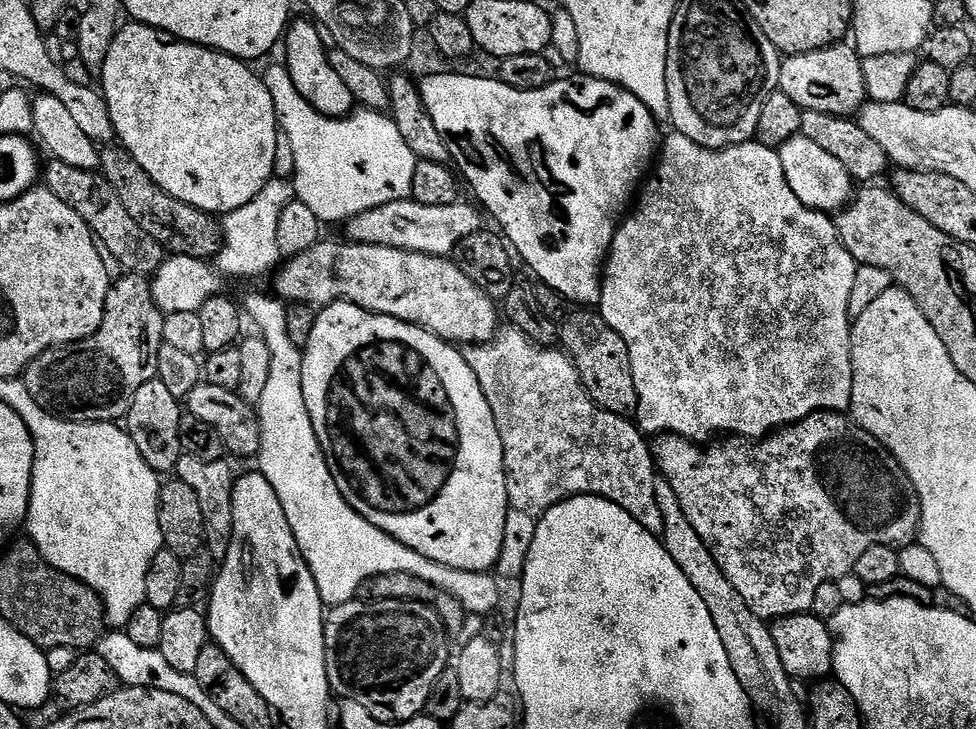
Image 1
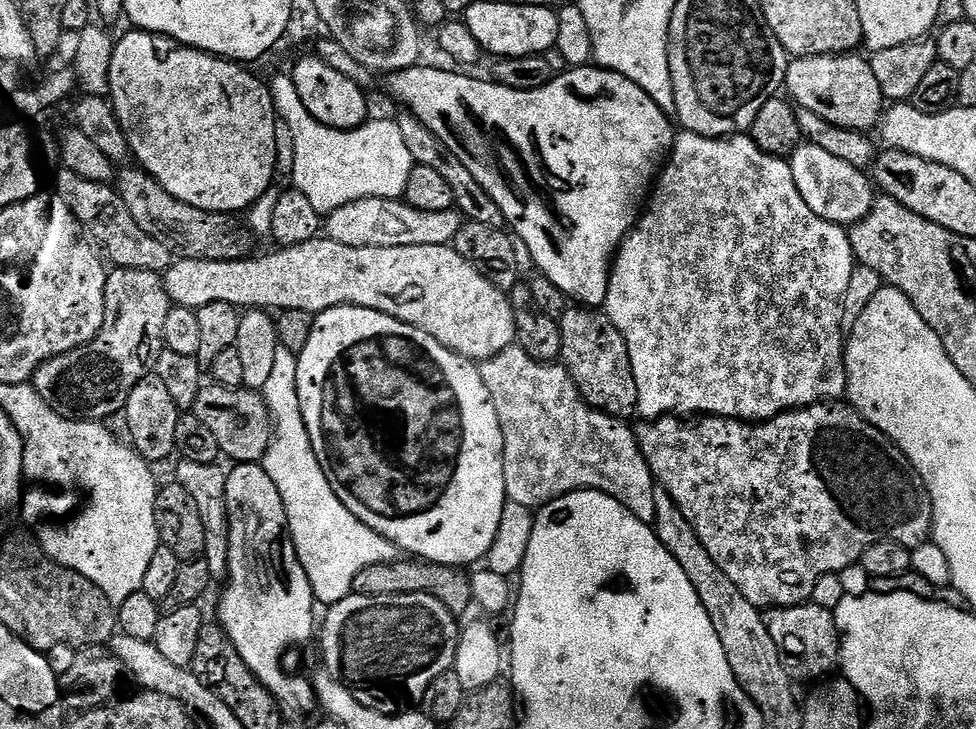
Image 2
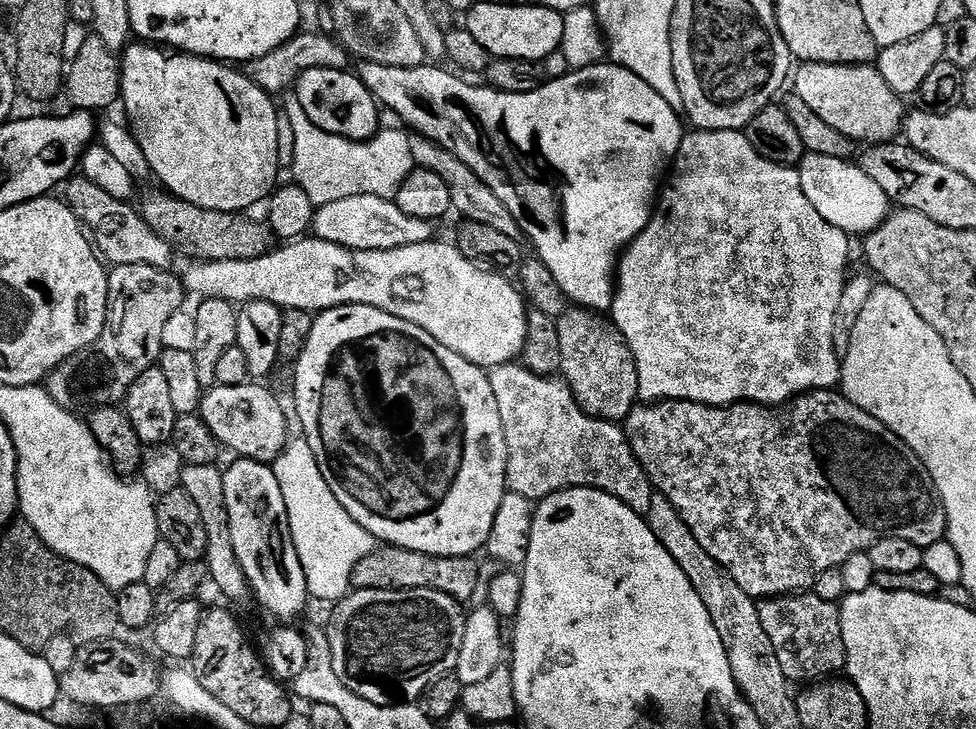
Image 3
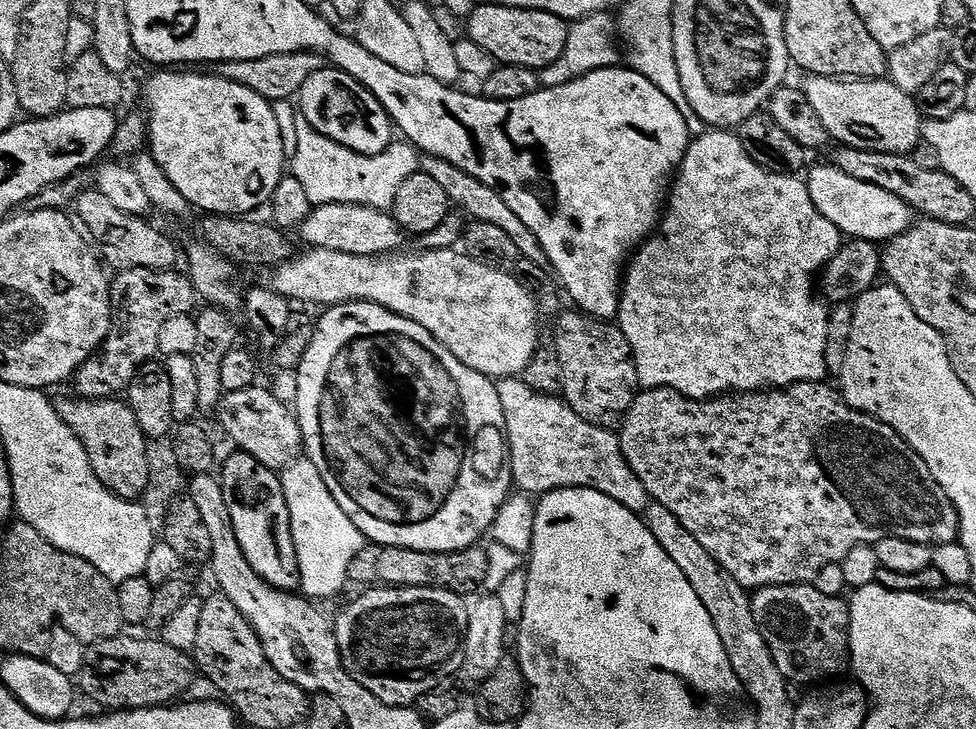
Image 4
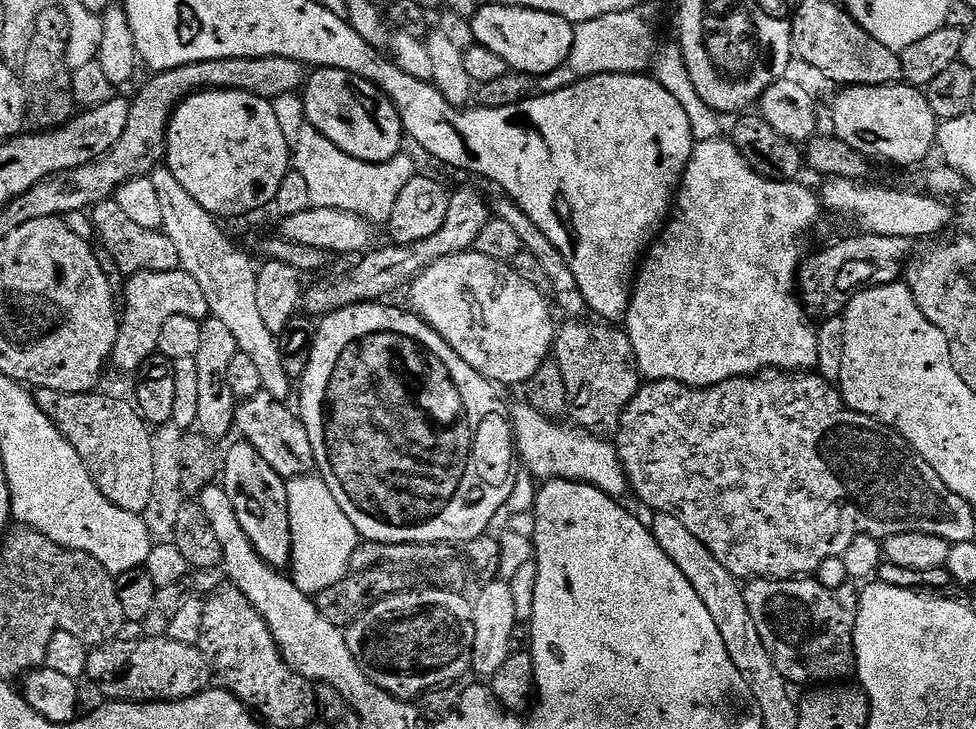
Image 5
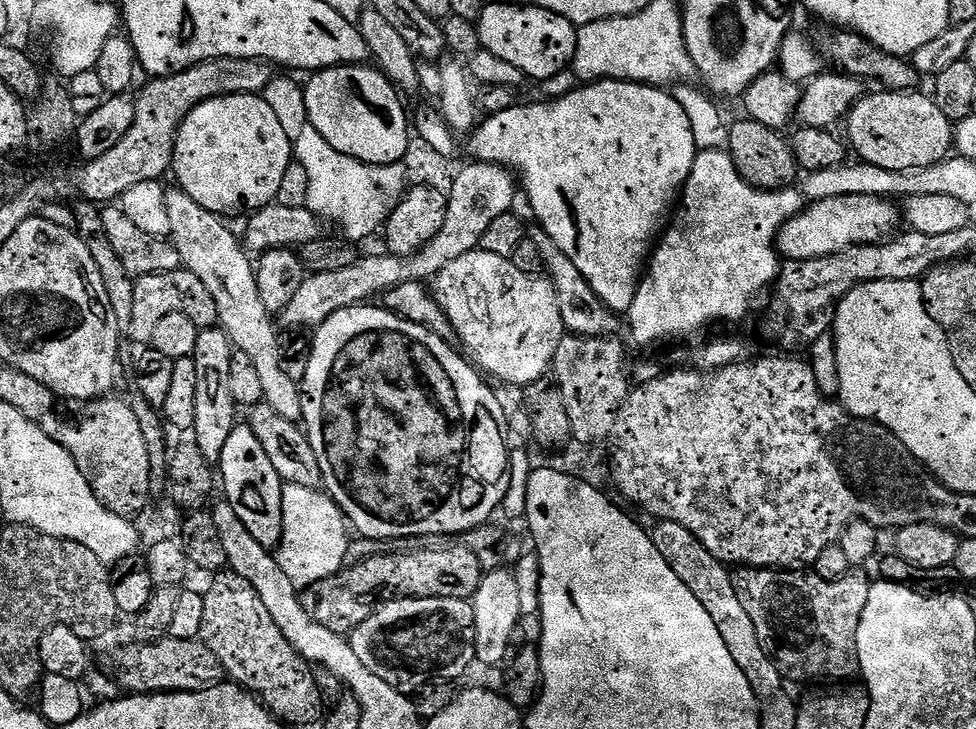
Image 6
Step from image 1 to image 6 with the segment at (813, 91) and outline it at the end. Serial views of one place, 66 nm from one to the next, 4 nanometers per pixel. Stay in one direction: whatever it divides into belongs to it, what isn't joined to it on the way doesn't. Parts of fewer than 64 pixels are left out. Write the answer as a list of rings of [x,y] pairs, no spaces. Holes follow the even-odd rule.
[[[920,90],[878,91],[865,94],[846,117],[847,143],[855,155],[856,152],[860,155],[857,157],[863,163],[882,166],[882,170],[914,170],[914,166],[934,166],[948,159],[954,148],[954,124],[946,118],[946,114],[942,114],[942,110],[938,110],[931,95],[924,93],[923,96]]]

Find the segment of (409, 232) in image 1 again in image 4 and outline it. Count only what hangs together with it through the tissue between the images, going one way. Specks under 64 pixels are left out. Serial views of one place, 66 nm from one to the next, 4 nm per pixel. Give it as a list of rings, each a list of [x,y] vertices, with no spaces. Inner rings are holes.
[[[321,204],[313,207],[303,222],[298,235],[305,240],[308,248],[338,250],[338,254],[358,254],[382,258],[393,253],[396,247],[406,239],[403,228],[392,217],[391,211],[357,204]]]

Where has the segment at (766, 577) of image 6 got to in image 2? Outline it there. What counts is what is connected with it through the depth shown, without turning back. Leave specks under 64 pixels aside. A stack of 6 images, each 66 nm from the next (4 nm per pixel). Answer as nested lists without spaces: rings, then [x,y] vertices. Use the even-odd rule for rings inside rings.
[[[814,603],[796,607],[769,608],[762,614],[766,630],[778,647],[779,661],[787,676],[795,683],[816,682],[831,675],[839,665],[840,632],[837,630],[835,613]]]

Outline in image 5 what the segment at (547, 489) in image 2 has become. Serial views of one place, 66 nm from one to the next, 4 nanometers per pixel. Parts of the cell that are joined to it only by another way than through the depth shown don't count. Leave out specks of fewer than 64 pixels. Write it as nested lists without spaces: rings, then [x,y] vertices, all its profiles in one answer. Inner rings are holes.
[[[521,402],[516,409],[513,407],[510,419],[515,455],[530,475],[537,476],[537,481],[579,480],[581,484],[594,486],[613,498],[629,495],[628,479],[611,439],[577,428],[572,422],[560,424],[564,422],[544,416],[527,402]]]

